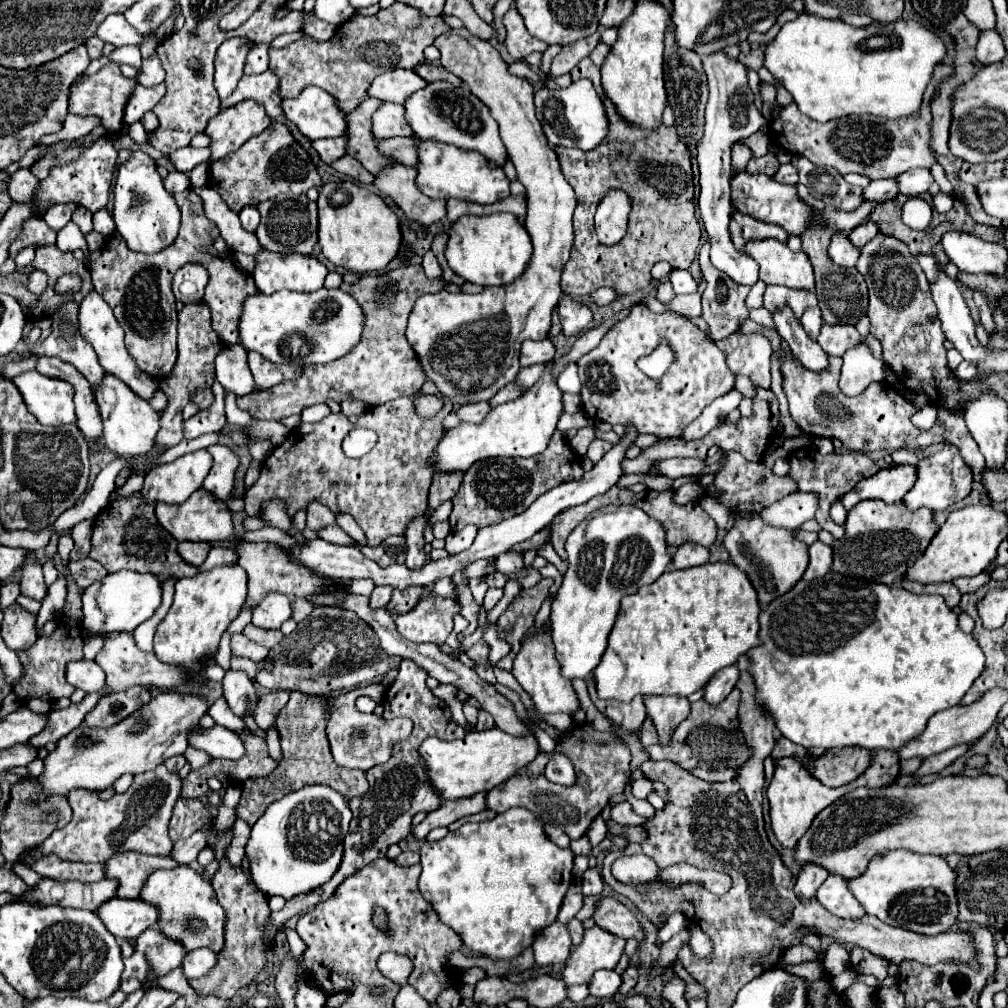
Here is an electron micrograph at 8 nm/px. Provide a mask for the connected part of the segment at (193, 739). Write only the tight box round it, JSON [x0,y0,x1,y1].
[190,726,244,760]

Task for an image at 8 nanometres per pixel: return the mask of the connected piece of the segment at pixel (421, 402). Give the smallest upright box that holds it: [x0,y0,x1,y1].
[416,396,442,418]

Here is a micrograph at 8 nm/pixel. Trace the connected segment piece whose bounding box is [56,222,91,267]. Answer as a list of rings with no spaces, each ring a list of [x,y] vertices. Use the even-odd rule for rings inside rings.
[[[68,222],[68,224],[58,232],[56,246],[58,246],[60,250],[70,250],[70,252],[76,249],[83,250],[86,253],[83,263],[88,267],[91,252],[88,250],[85,237],[80,234],[80,228],[78,228],[74,222]]]

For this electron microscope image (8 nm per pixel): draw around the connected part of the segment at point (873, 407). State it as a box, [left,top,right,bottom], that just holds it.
[782,358,986,482]

